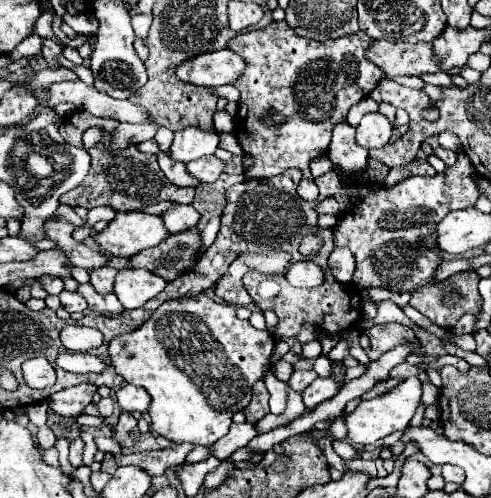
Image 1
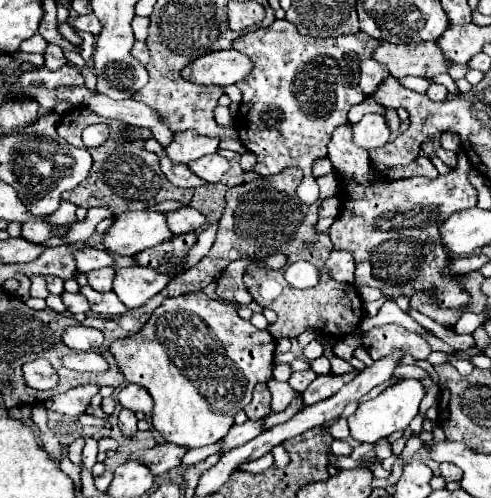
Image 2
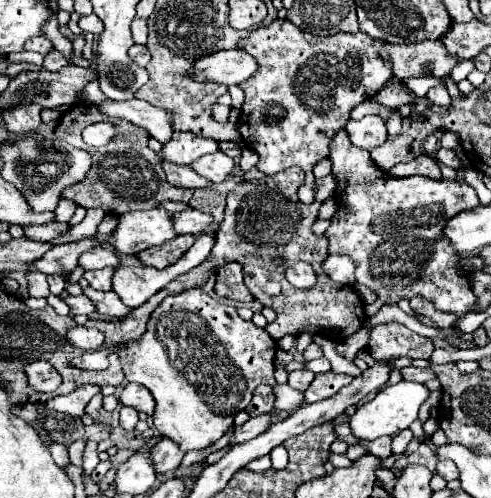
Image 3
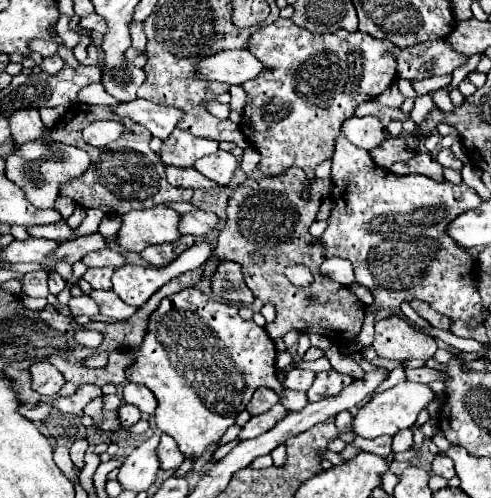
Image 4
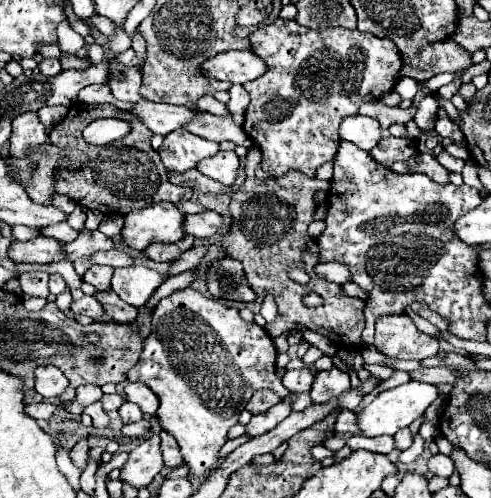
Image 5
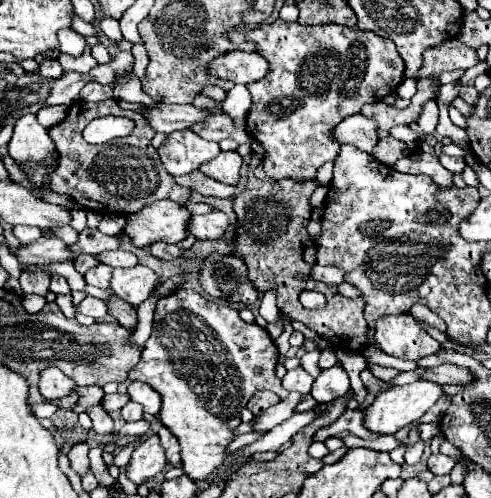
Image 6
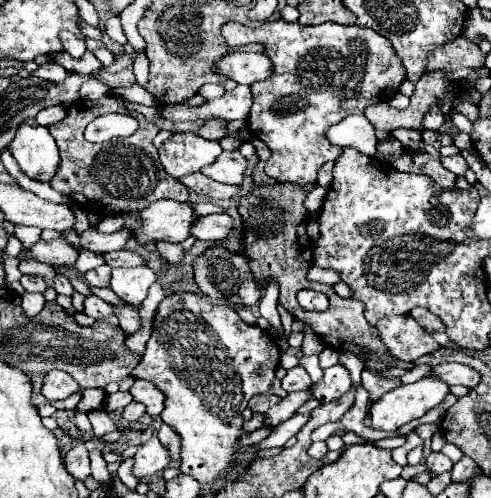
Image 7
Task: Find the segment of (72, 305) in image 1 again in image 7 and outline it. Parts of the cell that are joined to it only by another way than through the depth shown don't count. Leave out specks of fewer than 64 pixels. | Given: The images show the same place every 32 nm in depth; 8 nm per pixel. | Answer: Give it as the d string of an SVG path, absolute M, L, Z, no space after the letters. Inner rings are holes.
M88 296L86 302L84 302L84 312L96 320L102 320L102 318L108 318L108 316L114 316L114 306L100 300L98 296Z

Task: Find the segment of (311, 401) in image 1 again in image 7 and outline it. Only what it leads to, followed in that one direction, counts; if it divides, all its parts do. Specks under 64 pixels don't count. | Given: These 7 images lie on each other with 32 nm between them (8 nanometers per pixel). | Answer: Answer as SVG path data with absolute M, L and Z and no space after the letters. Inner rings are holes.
M336 364L324 370L324 378L314 386L314 398L322 404L328 404L332 400L342 398L350 388L352 388L352 380L348 368Z

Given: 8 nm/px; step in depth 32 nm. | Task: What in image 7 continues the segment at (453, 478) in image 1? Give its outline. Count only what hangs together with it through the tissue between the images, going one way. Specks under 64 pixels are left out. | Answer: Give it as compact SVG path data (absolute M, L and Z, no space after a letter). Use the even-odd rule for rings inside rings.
M432 452L432 454L426 458L426 468L432 470L434 474L440 474L440 472L452 470L452 462L450 462L442 452Z

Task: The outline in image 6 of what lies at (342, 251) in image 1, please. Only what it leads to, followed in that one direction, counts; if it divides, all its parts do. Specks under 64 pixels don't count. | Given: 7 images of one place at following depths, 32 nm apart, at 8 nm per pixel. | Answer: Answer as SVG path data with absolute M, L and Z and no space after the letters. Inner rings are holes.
M316 264L310 272L310 278L324 282L324 284L340 284L340 282L344 282L344 272L338 272L338 268L334 268L334 266L318 266Z

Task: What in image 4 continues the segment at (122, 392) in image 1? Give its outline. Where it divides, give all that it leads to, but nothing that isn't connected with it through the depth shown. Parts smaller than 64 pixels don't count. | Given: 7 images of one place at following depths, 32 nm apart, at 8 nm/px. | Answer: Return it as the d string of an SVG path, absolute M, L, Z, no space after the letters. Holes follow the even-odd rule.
M128 382L128 384L124 386L122 398L124 398L124 402L128 402L128 404L136 404L142 414L154 416L154 412L156 412L156 396L154 396L144 384L130 384L130 382Z

